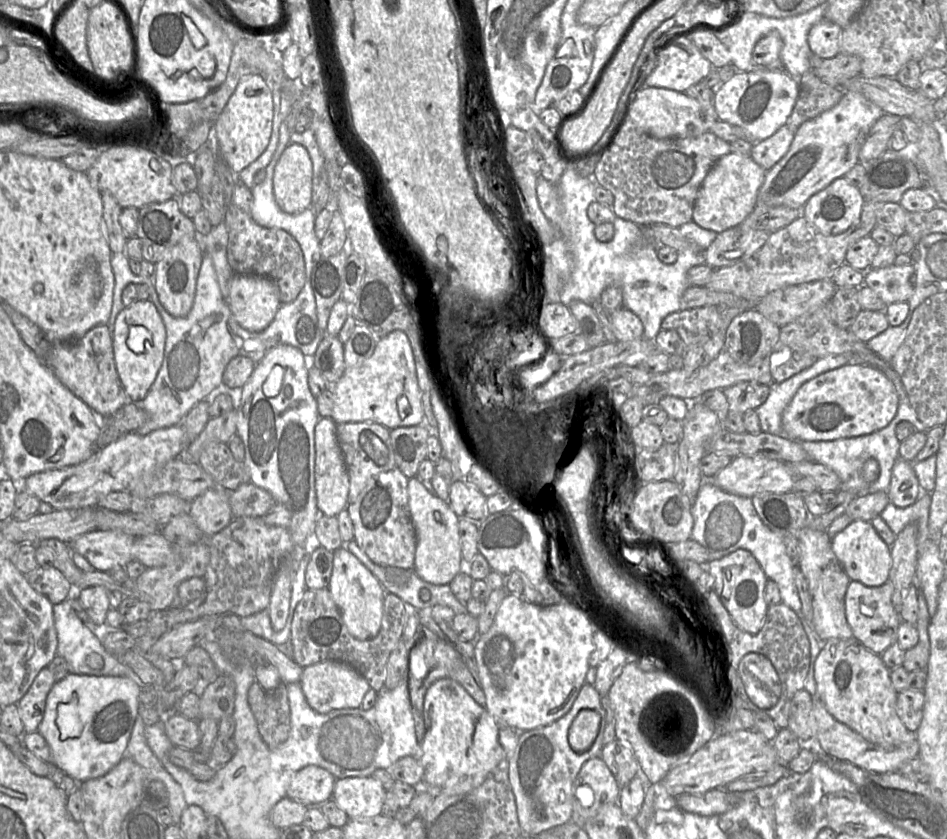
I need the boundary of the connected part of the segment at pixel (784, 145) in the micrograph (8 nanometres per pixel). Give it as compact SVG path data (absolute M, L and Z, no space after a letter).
M787 124L783 125L770 137L753 144L750 157L768 171L788 152L795 132Z

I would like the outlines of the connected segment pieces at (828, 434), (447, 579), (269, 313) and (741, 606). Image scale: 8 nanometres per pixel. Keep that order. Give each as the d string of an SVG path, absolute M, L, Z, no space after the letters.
M846 364L804 383L782 413L783 434L797 441L829 441L871 434L895 417L899 396L893 383L879 370Z
M417 477L408 481L408 506L416 532L413 571L423 581L434 585L449 584L461 569L459 518L448 502L432 495Z
M232 274L228 305L234 319L250 332L261 332L273 321L280 305L279 288L270 278Z
M738 549L706 565L706 570L714 577L714 591L727 609L733 622L743 631L756 634L766 618L768 605L764 598L767 576L751 552Z

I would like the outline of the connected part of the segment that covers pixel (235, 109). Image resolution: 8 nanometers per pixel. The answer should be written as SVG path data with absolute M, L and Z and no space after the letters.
M259 74L244 76L214 123L219 156L236 174L240 173L267 148L271 137L272 124L273 99L269 86Z

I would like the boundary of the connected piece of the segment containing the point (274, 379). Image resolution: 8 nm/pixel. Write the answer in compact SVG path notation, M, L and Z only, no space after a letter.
M281 344L271 350L258 362L249 380L242 388L240 406L237 409L237 432L245 447L244 464L250 482L266 490L276 504L285 505L292 514L288 530L294 549L278 573L274 582L268 612L272 628L279 631L284 628L290 607L293 581L305 554L316 544L315 527L320 516L317 507L315 489L315 426L320 419L316 398L308 385L308 369L313 367L313 357L304 356L298 348Z

